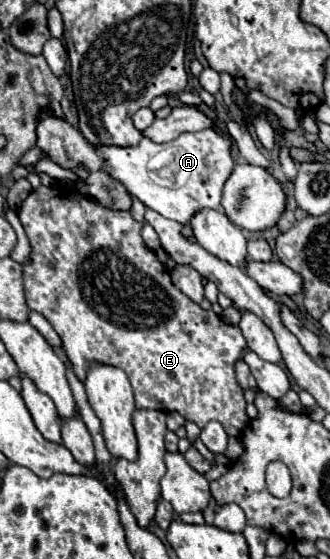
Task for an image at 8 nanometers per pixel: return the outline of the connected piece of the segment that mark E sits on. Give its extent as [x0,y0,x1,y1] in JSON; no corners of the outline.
[17,186,249,436]

